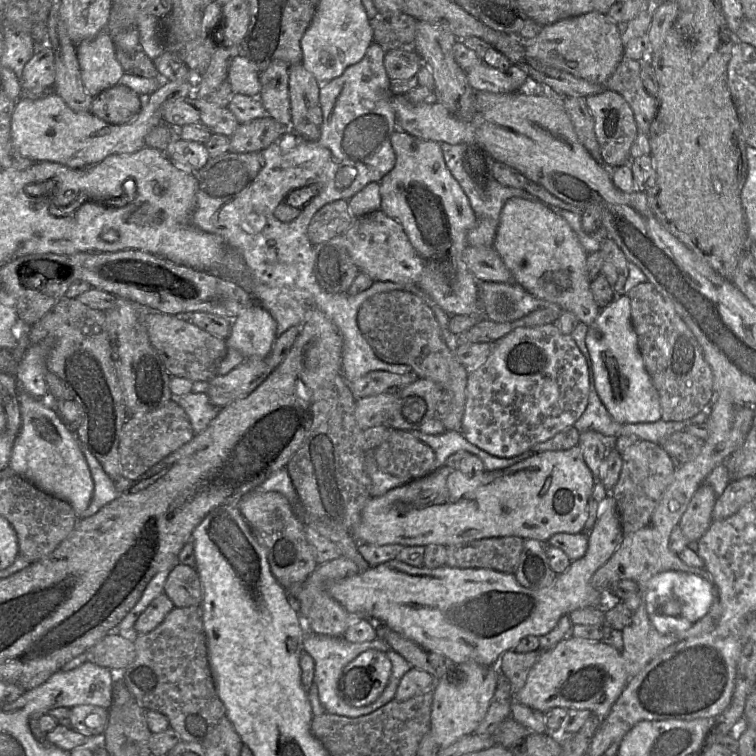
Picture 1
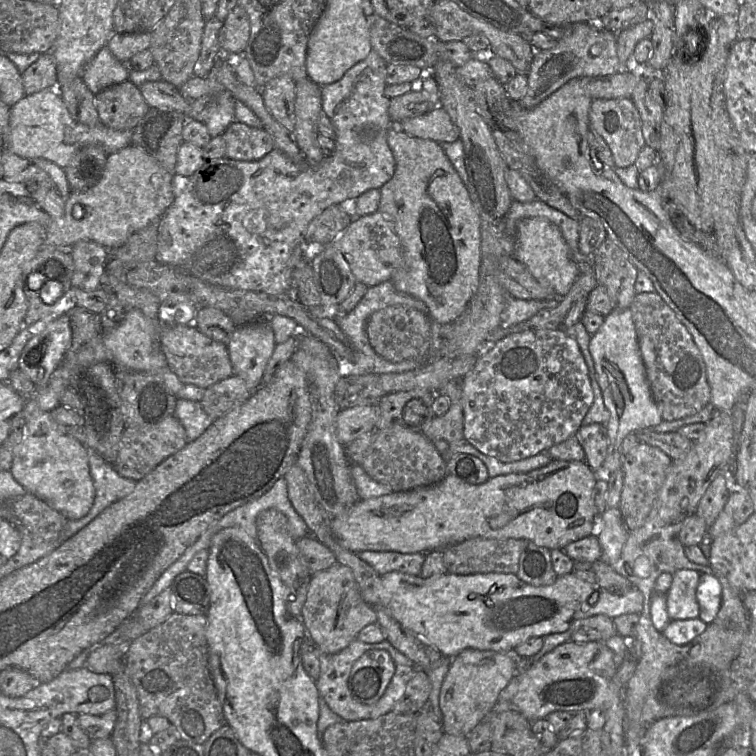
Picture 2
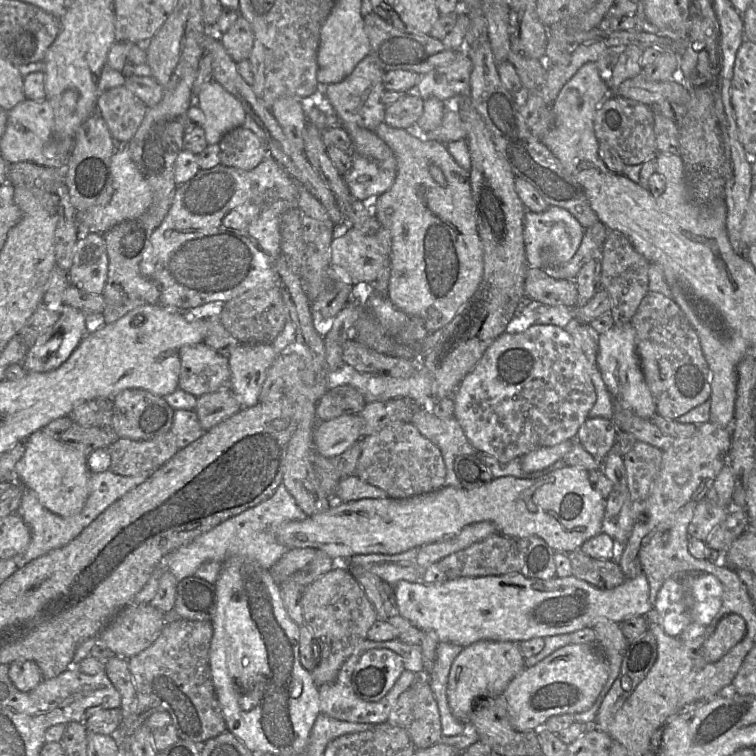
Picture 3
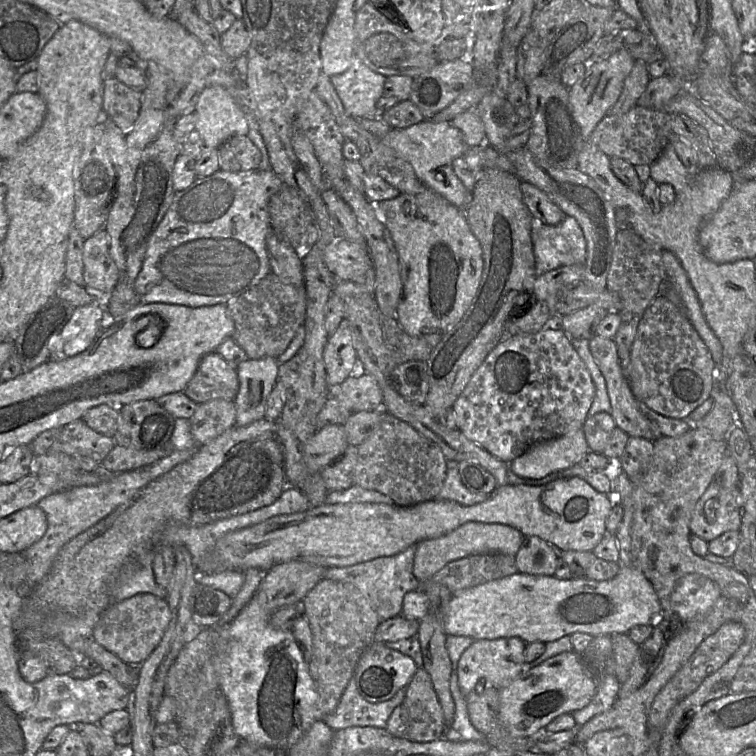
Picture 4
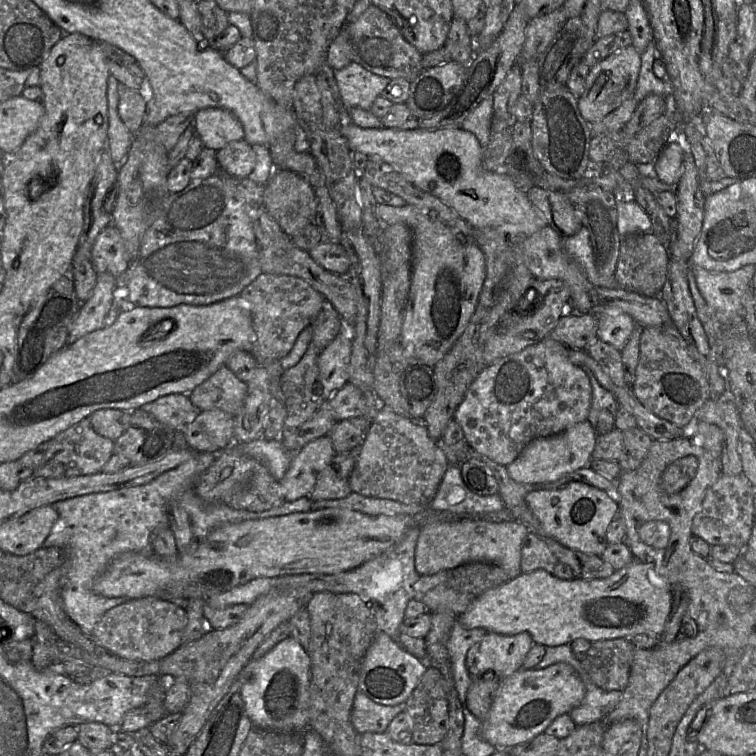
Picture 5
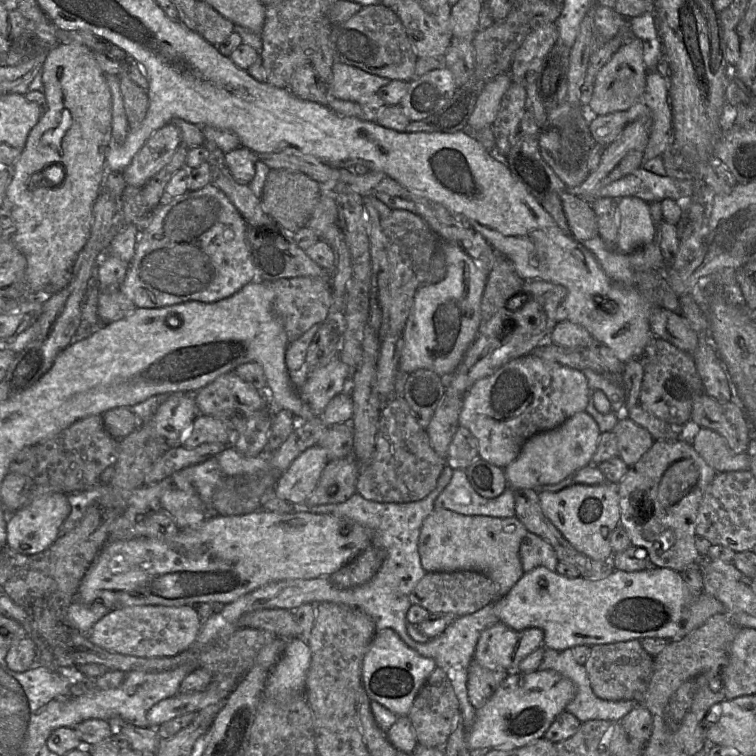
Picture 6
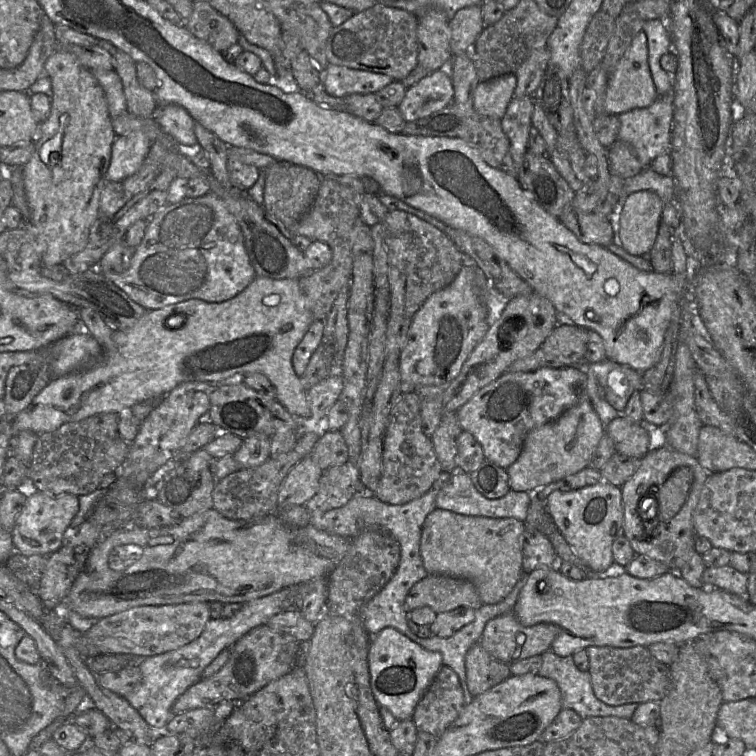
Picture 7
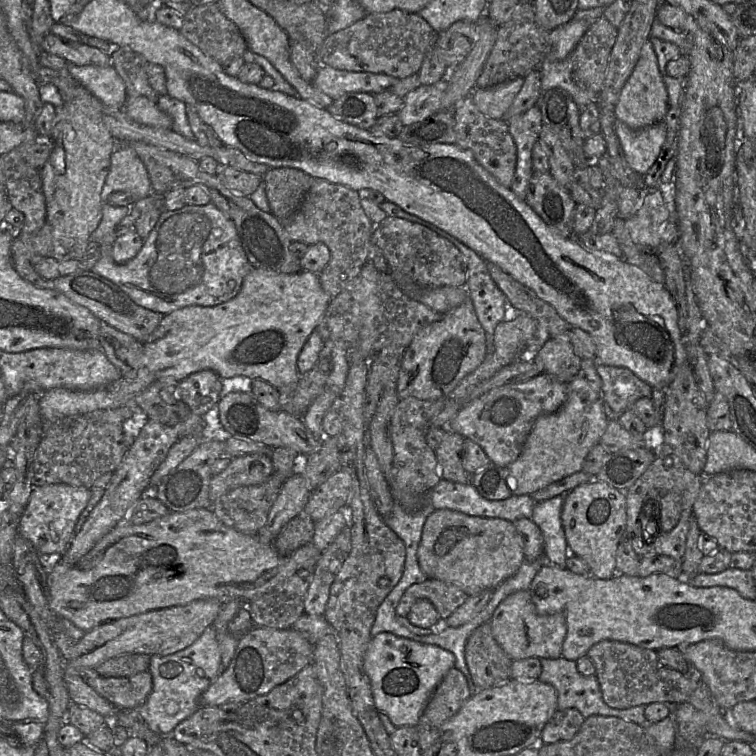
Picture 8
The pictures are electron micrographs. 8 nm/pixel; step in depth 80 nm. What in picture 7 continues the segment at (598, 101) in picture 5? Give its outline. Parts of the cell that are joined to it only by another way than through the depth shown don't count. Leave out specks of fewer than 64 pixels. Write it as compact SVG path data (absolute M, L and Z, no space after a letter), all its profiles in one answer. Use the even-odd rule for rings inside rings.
M641 31L608 77L604 111L607 114L620 115L633 109L648 107L658 96L648 64L647 37Z

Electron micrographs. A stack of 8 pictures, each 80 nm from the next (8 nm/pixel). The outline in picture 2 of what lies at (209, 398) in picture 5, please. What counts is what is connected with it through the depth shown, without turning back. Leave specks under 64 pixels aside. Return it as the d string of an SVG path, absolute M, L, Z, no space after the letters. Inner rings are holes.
M163 323L160 343L169 369L185 385L192 384L206 390L211 385L233 374L227 345L209 338L199 331L194 324Z

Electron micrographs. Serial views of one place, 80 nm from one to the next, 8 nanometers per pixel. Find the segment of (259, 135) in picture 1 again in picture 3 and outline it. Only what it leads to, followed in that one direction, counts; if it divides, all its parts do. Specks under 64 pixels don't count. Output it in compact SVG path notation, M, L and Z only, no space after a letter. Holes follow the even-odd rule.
M244 126L226 133L218 145L220 164L241 170L255 168L268 154L267 144Z

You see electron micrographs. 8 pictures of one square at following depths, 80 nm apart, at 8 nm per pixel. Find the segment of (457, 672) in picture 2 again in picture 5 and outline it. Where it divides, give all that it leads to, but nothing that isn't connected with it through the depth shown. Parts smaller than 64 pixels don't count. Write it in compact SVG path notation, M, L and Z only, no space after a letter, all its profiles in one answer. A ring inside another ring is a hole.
M486 632L467 652L466 667L472 678L492 672L504 679L522 669L534 641L528 632L504 635Z

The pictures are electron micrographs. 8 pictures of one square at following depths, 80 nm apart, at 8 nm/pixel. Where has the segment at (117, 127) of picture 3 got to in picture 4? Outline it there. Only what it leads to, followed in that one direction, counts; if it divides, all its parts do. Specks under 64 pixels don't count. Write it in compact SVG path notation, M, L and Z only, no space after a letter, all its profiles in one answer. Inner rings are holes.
M116 78L106 79L103 91L103 111L126 136L140 114L142 94Z

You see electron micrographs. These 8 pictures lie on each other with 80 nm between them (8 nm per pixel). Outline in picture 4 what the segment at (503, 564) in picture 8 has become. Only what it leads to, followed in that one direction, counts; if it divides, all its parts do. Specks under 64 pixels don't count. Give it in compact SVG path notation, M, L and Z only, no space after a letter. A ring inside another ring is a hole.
M467 522L438 538L417 543L413 561L413 574L420 583L424 583L449 562L466 556L483 553L503 553L515 556L523 539L524 535L518 529L508 525Z

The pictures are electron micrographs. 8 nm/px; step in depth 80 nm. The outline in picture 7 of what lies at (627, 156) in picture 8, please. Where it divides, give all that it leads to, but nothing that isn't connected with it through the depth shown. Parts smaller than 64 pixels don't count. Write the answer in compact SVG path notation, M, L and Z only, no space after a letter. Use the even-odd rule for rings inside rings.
M673 94L659 95L648 107L633 109L618 115L618 139L632 146L642 167L648 167L654 158L667 153L672 143Z

